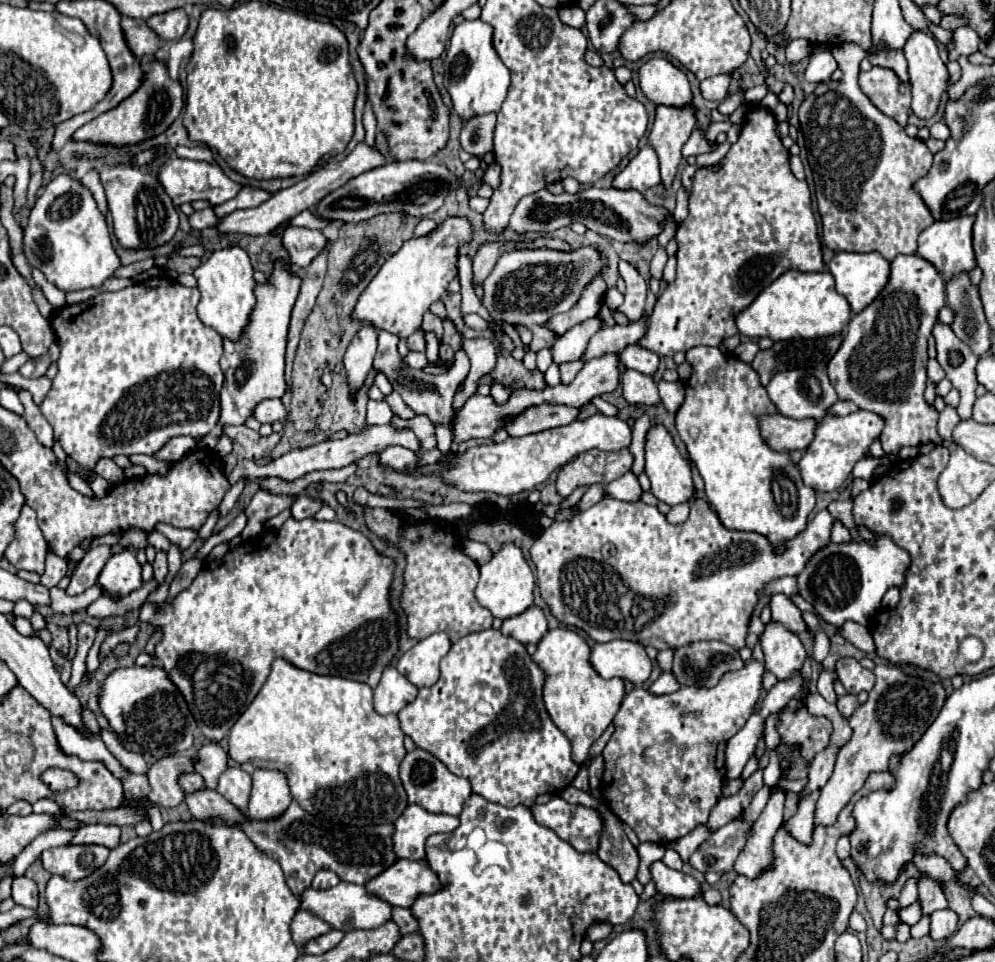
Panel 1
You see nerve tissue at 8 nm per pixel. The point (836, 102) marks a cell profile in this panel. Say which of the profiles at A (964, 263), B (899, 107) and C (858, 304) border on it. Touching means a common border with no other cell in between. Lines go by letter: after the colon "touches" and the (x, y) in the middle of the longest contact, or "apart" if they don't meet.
A: touches (919, 234)
B: touches (876, 106)
C: touches (865, 252)

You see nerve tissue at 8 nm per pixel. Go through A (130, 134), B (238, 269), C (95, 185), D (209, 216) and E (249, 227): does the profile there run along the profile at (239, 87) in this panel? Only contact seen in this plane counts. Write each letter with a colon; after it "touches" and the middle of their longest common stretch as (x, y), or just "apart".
A: touches (183, 102)
B: apart
C: apart
D: apart
E: touches (317, 167)

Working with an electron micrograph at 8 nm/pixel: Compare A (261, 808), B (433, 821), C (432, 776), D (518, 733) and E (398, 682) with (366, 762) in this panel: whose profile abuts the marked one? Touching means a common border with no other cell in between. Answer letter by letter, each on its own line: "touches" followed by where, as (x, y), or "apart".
A: touches (284, 776)
B: touches (400, 813)
C: touches (401, 780)
D: touches (400, 725)
E: touches (376, 710)

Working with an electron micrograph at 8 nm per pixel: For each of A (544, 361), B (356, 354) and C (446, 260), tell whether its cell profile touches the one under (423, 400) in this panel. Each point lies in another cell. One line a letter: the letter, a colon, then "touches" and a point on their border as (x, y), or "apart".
A: apart
B: touches (376, 349)
C: touches (391, 333)

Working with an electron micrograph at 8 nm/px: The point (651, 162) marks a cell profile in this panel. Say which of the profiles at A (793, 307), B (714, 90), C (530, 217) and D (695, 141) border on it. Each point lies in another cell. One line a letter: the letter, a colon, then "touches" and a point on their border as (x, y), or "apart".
A: apart
B: apart
C: touches (627, 188)
D: apart

